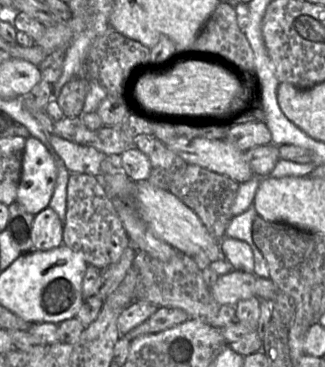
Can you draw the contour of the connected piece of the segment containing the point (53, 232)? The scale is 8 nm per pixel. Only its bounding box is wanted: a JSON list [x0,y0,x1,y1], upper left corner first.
[33,207,63,251]

